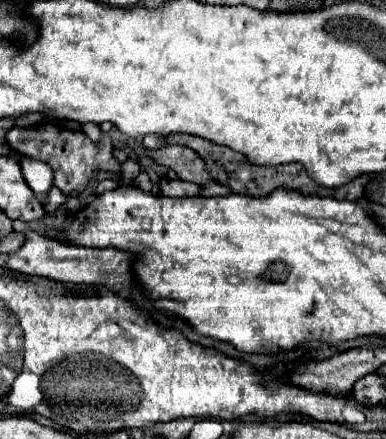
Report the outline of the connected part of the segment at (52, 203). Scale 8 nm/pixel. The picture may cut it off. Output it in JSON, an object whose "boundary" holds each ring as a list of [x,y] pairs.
{"boundary":[[[51,186],[49,198],[47,198],[47,202],[45,202],[45,210],[47,210],[47,212],[55,212],[61,204],[65,204],[65,200],[67,200],[67,196],[65,196],[57,186]]]}

